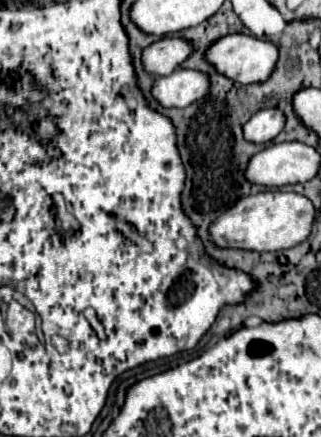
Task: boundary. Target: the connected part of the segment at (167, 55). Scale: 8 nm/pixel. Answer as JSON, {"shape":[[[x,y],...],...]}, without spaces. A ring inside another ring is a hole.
{"shape":[[[163,38],[143,50],[143,66],[153,76],[169,76],[193,54],[193,44],[185,38]]]}

